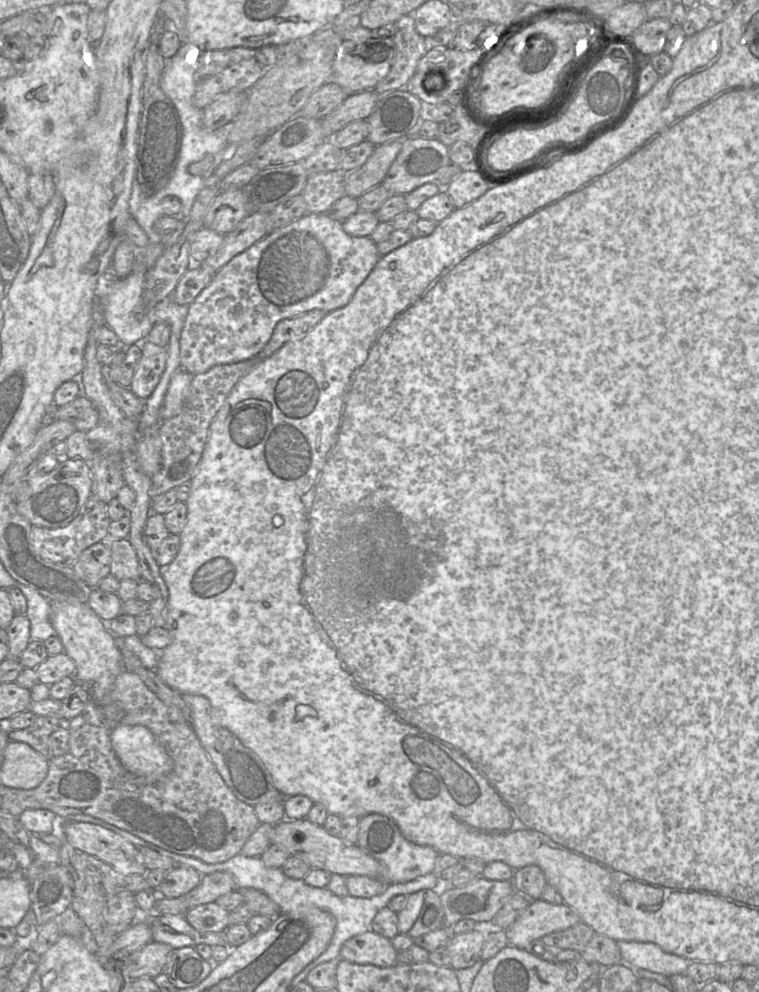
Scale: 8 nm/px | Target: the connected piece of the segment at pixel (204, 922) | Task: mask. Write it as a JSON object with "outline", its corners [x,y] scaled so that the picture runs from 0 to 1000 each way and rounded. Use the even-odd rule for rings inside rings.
{"outline":[[[285,909],[260,912],[242,921],[248,930],[264,940],[296,940],[302,918]]]}

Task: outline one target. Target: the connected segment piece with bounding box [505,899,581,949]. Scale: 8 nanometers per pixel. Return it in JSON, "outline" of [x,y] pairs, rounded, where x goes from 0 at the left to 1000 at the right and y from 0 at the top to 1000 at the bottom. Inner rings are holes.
{"outline":[[[709,906],[698,909],[665,939],[672,953],[692,957],[704,948],[746,938],[763,929],[763,921],[746,910],[729,911]]]}

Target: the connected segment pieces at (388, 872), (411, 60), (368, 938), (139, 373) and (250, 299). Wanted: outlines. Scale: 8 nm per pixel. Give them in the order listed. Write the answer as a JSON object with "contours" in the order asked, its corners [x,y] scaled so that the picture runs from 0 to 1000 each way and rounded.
{"contours":[[[[489,820],[474,825],[470,852],[502,871],[499,886],[507,892],[539,889],[568,880],[580,862],[568,853],[539,848],[516,825],[499,820]]],[[[544,13],[531,15],[520,24],[518,40],[522,54],[513,74],[493,89],[499,96],[534,89],[548,73],[553,59],[564,51],[560,38],[548,30]]],[[[486,938],[458,947],[449,955],[448,966],[476,973],[515,975],[524,971],[523,962],[514,947]]],[[[192,342],[184,346],[184,351],[187,358],[170,391],[182,401],[192,403],[217,374],[221,355],[219,350],[204,348]]],[[[403,215],[379,227],[354,234],[286,273],[279,283],[249,307],[237,341],[238,372],[258,379],[286,368],[336,361],[356,344],[370,323],[412,313],[433,316],[457,307],[499,260],[497,246],[486,238],[457,236],[451,224],[430,215]]]]}

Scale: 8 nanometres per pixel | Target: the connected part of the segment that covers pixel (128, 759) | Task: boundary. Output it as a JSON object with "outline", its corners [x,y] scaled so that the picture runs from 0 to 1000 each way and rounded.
{"outline":[[[158,729],[145,744],[161,771],[182,785],[204,788],[225,777],[223,760],[194,733]]]}

